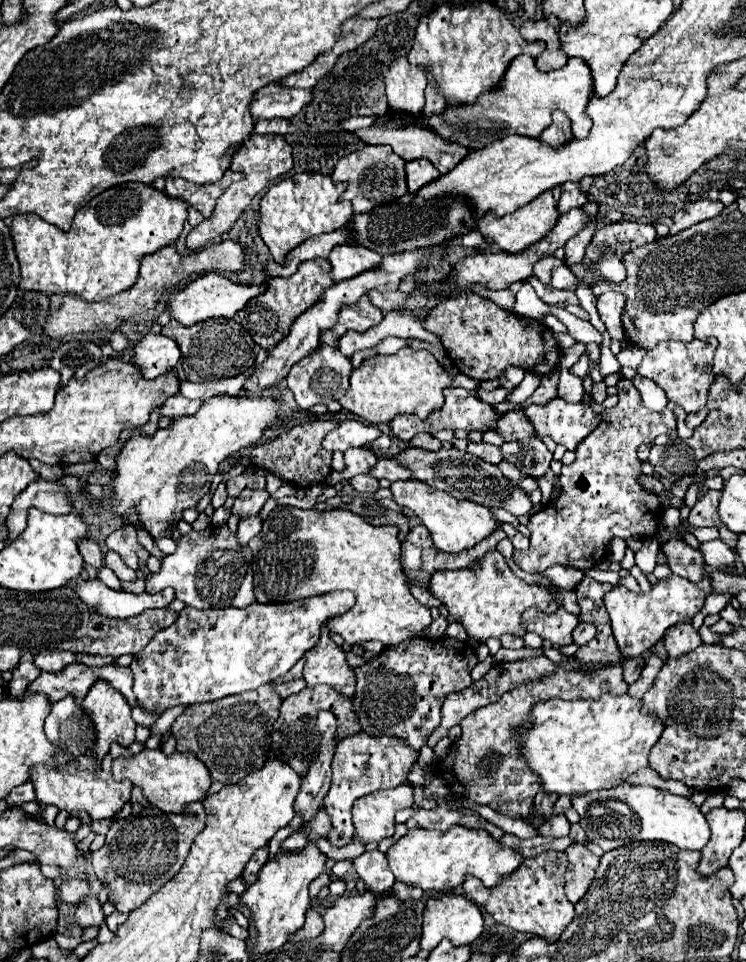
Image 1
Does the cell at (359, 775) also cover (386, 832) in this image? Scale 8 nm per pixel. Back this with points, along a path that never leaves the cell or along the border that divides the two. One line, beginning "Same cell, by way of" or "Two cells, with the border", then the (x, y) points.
Two cells, with the border (352, 842), (354, 836), (352, 807), (355, 800), (384, 789), (396, 788), (401, 784), (408, 783)

